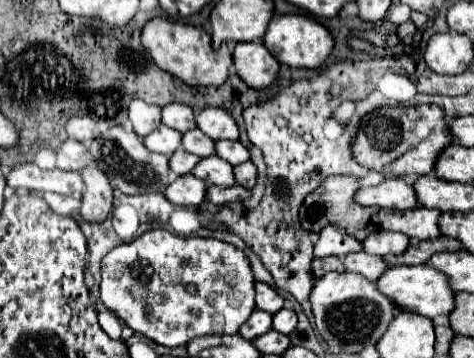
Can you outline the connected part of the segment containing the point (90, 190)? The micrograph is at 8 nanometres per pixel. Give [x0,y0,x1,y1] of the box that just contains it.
[81,165,113,223]

